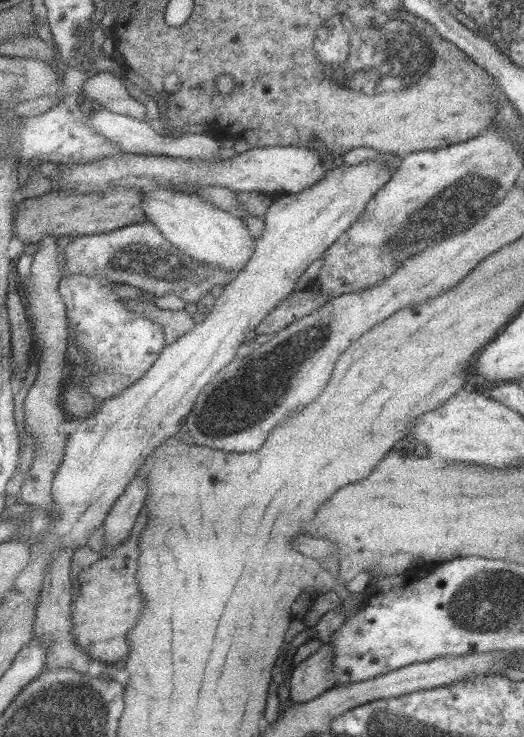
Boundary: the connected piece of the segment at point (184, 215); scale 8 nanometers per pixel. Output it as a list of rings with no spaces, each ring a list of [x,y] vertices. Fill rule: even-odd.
[[[165,186],[143,191],[140,196],[141,210],[149,222],[157,227],[161,236],[183,254],[211,266],[211,269],[233,272],[243,269],[255,250],[255,239],[239,217],[213,206],[196,194],[184,194]]]

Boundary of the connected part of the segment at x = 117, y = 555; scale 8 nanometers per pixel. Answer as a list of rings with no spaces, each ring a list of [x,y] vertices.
[[[127,536],[123,543],[117,545],[113,553],[104,556],[85,567],[77,575],[77,597],[73,596],[69,617],[73,641],[93,659],[101,662],[124,661],[127,658],[127,630],[135,626],[141,616],[144,600],[140,594],[135,572],[137,572],[139,545],[137,536]]]

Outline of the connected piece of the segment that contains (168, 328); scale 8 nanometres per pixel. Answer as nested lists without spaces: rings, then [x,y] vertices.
[[[123,298],[123,301],[125,301],[127,309],[142,314],[143,317],[147,317],[147,319],[151,319],[155,321],[155,324],[159,325],[159,328],[163,331],[165,345],[175,342],[177,338],[188,333],[191,327],[195,325],[191,314],[187,313],[184,309],[178,311],[163,310],[152,302],[141,302],[129,298]]]

